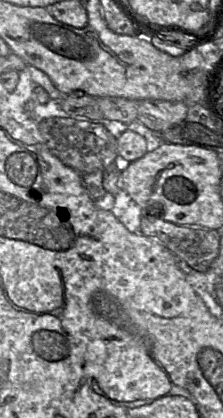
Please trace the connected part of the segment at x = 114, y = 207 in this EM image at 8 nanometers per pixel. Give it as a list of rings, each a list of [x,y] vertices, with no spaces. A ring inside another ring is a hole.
[[[121,190],[116,195],[106,192],[95,203],[97,207],[113,212],[130,232],[140,233],[141,218],[145,215],[144,211],[130,198],[126,191]]]

